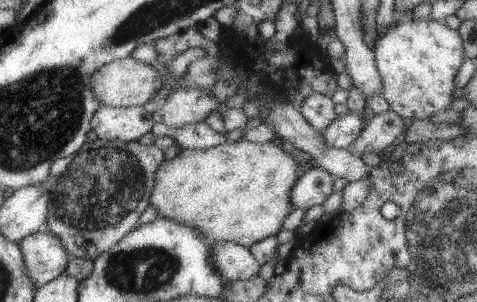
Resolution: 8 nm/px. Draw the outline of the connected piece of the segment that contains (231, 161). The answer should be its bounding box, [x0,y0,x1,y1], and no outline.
[149,137,304,248]

